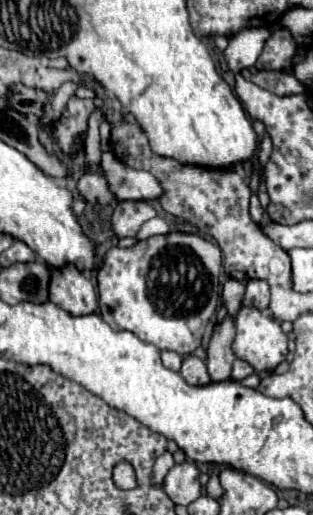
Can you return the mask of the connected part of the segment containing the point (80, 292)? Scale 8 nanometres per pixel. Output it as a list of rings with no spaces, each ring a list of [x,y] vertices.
[[[64,264],[60,268],[48,266],[50,270],[50,300],[70,314],[92,314],[98,310],[98,296],[92,282],[74,266]]]

